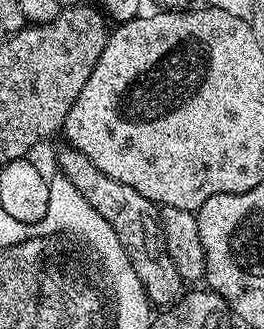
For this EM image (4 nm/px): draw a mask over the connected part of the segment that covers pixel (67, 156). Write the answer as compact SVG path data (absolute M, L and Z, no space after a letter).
M69 144L64 145L64 150L59 154L59 166L63 169L62 177L67 178L69 184L73 184L73 188L77 188L77 192L81 192L81 196L85 196L85 200L89 200L89 204L93 204L93 208L97 208L99 215L103 219L109 220L109 228L113 228L113 232L117 232L117 236L121 240L121 248L125 248L125 256L129 256L129 260L133 264L133 272L137 272L137 280L141 280L152 307L170 308L174 306L185 293L185 283L181 280L177 268L173 268L173 260L169 260L169 252L165 248L165 236L159 223L159 210L156 203L141 196L141 192L137 192L137 188L129 188L129 184L121 184L121 180L113 180L113 176L105 176L105 172L97 169L89 160L89 156L77 152Z

